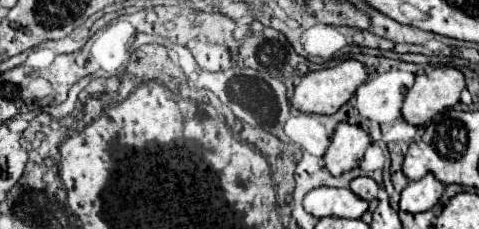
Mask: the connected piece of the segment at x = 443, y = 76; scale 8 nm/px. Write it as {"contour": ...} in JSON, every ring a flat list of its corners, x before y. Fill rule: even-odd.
{"contour":[[449,65,417,73,415,83,403,101,403,119,415,127,421,127,439,111,455,105,463,87,463,73]]}

